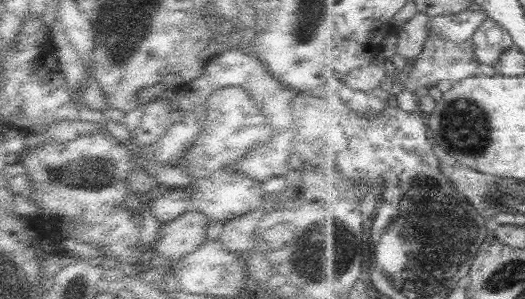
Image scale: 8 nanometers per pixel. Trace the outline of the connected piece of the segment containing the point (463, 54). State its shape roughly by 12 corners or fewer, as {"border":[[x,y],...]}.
{"border":[[430,34],[401,85],[411,92],[480,74],[472,40]]}

